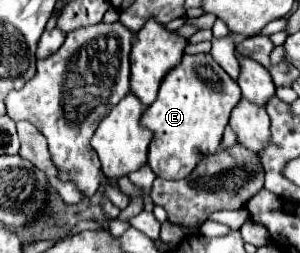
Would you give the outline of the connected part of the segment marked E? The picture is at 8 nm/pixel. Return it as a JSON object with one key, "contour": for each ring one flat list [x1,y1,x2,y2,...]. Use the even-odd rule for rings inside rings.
{"contour":[[185,54,183,60,167,72,157,100,141,118,143,126,155,132,147,154,147,164,155,176,171,180,185,178,203,156,217,152,229,114,239,98,241,90,237,82,223,74,223,68,211,58,211,54]]}

